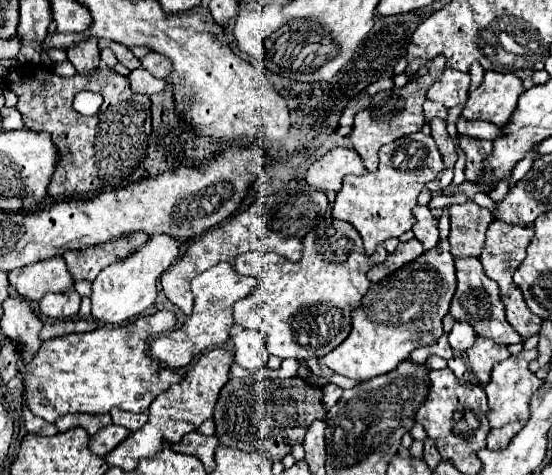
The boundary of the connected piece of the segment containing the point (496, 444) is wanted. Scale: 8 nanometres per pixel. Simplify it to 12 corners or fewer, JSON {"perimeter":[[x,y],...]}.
{"perimeter":[[507,424],[487,434],[487,448],[501,450],[523,428]]}

